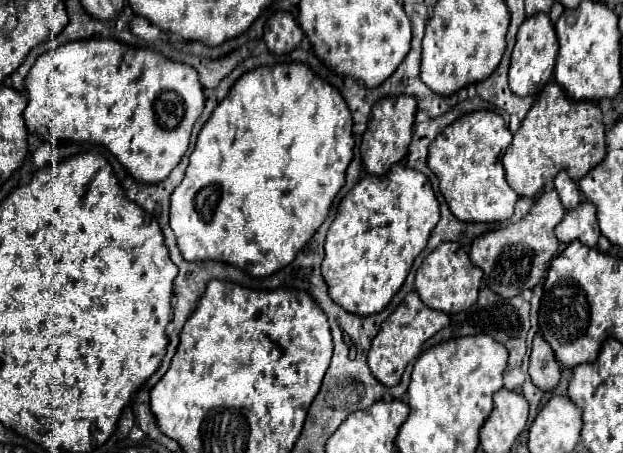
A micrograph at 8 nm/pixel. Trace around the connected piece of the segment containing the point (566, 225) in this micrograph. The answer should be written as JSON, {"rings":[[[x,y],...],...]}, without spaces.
{"rings":[[[582,202],[576,210],[566,212],[562,222],[556,226],[556,236],[564,244],[568,244],[572,240],[582,240],[586,246],[594,248],[600,238],[594,204]]]}

